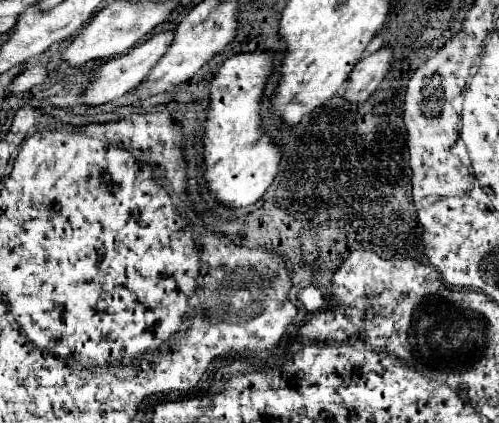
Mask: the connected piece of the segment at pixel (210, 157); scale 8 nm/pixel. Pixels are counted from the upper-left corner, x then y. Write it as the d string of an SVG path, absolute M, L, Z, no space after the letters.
M242 53L226 59L220 69L216 71L212 83L210 83L210 95L208 95L208 107L206 107L206 125L202 131L202 147L204 147L204 163L206 173L204 179L208 183L210 193L216 197L216 203L226 209L242 209L248 205L254 205L260 195L270 187L278 173L280 165L280 147L274 145L260 127L260 99L262 91L266 87L268 75L272 71L272 59L274 53Z

